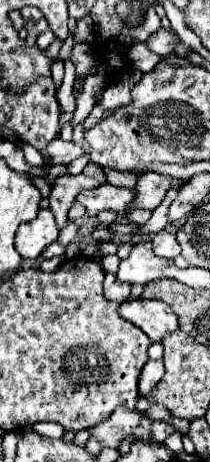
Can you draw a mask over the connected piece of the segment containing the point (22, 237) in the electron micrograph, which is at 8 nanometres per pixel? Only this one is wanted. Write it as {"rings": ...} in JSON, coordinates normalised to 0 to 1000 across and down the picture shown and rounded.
{"rings":[[[190,452],[181,470],[105,483],[76,500],[76,539],[114,561],[171,561],[238,526],[276,517],[276,491],[238,452]]]}

